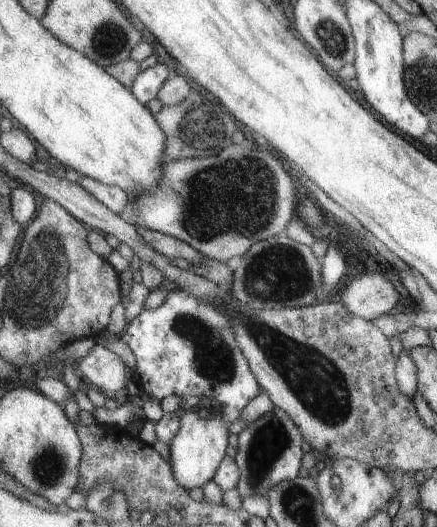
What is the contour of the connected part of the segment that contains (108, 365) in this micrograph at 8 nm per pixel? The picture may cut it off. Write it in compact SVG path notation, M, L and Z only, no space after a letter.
M96 343L76 364L77 376L110 395L126 387L127 366L121 357L106 348L105 343Z

